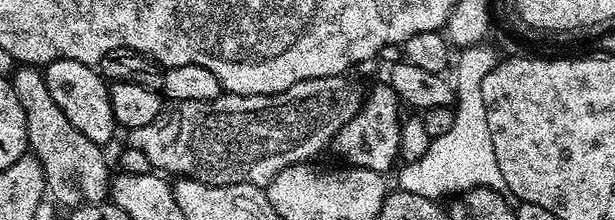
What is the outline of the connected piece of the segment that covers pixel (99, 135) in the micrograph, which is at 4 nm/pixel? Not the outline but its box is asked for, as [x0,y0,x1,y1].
[43,59,118,145]

